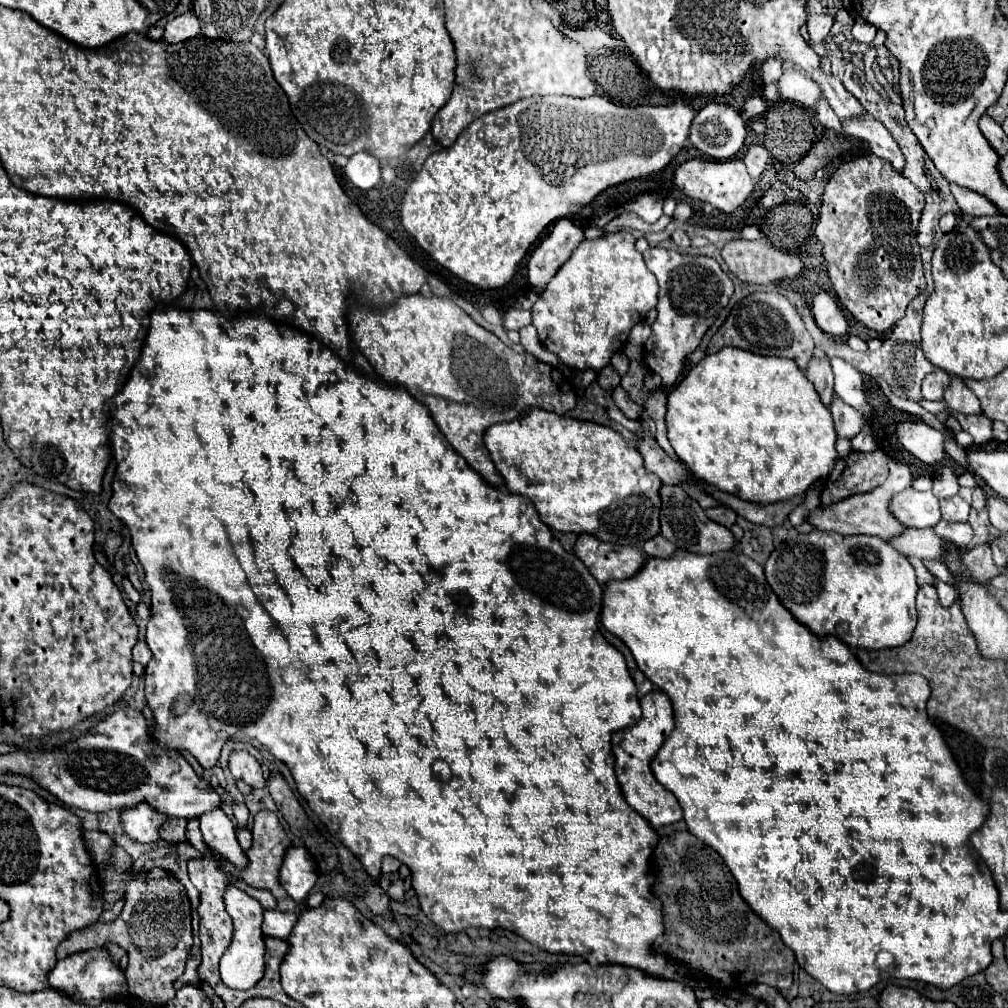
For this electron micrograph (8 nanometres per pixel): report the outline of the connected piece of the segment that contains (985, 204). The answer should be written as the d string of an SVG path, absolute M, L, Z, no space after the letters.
M953 184L951 192L953 192L961 212L967 216L995 216L995 214L999 214L993 202L989 202L985 196L977 194L973 190L965 190L965 188L959 188Z

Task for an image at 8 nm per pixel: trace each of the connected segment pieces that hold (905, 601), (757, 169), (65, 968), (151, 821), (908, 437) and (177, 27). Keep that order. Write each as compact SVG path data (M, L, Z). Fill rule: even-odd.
M813 530L777 546L763 568L771 590L779 596L779 602L799 624L809 626L809 630L819 638L835 636L853 648L883 650L903 646L913 636L917 624L915 594L919 590L915 570L903 554L877 536L841 536L837 532Z
M751 146L743 158L745 166L747 166L747 172L751 174L751 178L757 178L763 170L765 170L765 164L769 160L769 152L763 148L763 146Z
M87 950L79 952L73 956L67 956L57 962L57 966L49 974L49 984L69 998L77 1002L87 1002L87 1000L123 1000L127 992L127 984L123 978L123 972L111 962L107 950Z
M139 804L137 808L125 810L121 814L121 820L123 820L123 830L133 840L139 840L139 842L155 842L155 840L159 840L159 828L167 820L167 816L157 814L147 804Z
M905 420L897 424L901 446L925 464L935 464L945 456L945 440L955 438L949 428L937 430L923 420Z
M189 10L173 20L169 20L165 24L165 32L163 32L163 40L167 44L177 44L177 42L183 42L183 40L189 40L189 38L195 38L199 34L199 20L197 16Z

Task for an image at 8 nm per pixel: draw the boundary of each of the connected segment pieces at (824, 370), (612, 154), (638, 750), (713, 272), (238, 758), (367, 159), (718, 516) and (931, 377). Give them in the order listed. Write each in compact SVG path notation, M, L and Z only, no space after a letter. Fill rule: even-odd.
M813 358L809 362L809 368L805 370L805 376L811 380L815 390L819 392L821 402L829 408L831 400L835 398L835 392L833 392L833 372L831 372L829 360L827 358Z
M531 96L495 112L487 112L455 140L453 146L433 152L409 184L401 222L417 244L443 268L479 288L505 286L529 246L553 220L587 206L599 192L631 178L663 170L689 136L695 108L685 102L667 106L617 106L603 96Z
M665 692L645 694L641 698L641 708L643 708L641 720L627 730L615 732L611 738L613 756L615 756L615 774L617 774L617 780L619 780L619 786L627 804L631 804L631 808L635 808L643 818L647 818L651 826L661 828L661 826L677 822L683 816L683 810L677 798L655 780L649 768L653 756L657 754L657 750L661 748L661 744L673 730L673 708Z
M649 248L643 252L643 260L659 282L659 316L651 326L653 332L645 344L643 360L651 372L661 376L663 388L671 390L685 368L685 360L697 350L705 332L717 320L723 306L727 306L735 286L719 262L709 256L683 254L673 248Z
M233 752L229 758L229 770L237 780L245 780L253 788L265 788L267 784L261 764L249 752Z
M367 152L351 156L343 170L345 176L361 190L371 190L381 180L381 162Z
M719 504L719 506L715 506L715 508L707 508L705 514L707 514L711 520L715 520L717 524L723 524L723 526L727 526L727 528L731 528L731 526L735 524L735 518L737 518L737 514L735 514L729 506L723 506L723 504Z
M939 368L931 374L927 374L921 384L923 398L925 400L943 400L943 392L949 386L949 382L951 382L951 376Z

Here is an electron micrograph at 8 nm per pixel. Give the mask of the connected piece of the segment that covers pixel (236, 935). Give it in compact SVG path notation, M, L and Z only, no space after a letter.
M233 886L225 892L225 906L229 916L233 918L233 940L221 958L221 980L229 988L249 990L263 978L265 972L265 934L261 930L263 906L255 898Z

